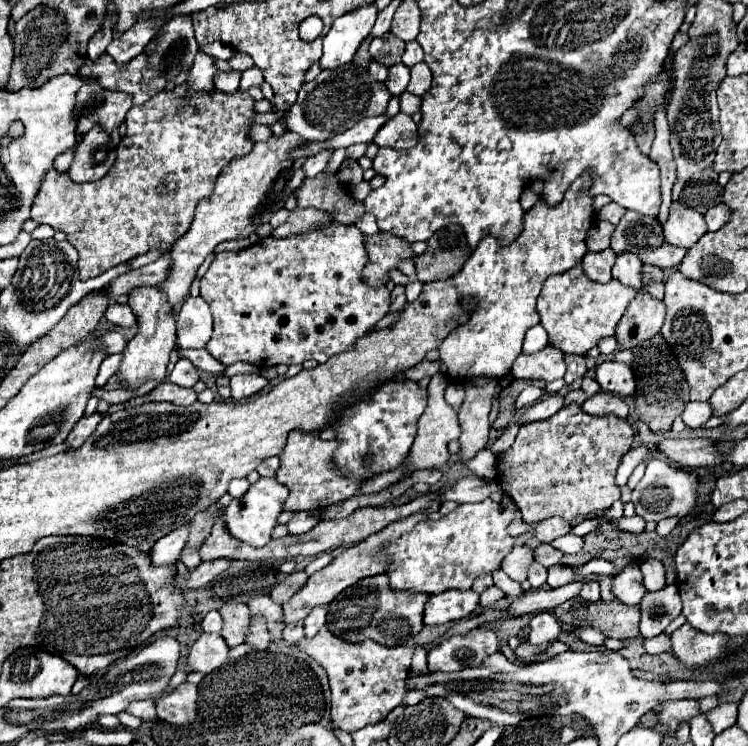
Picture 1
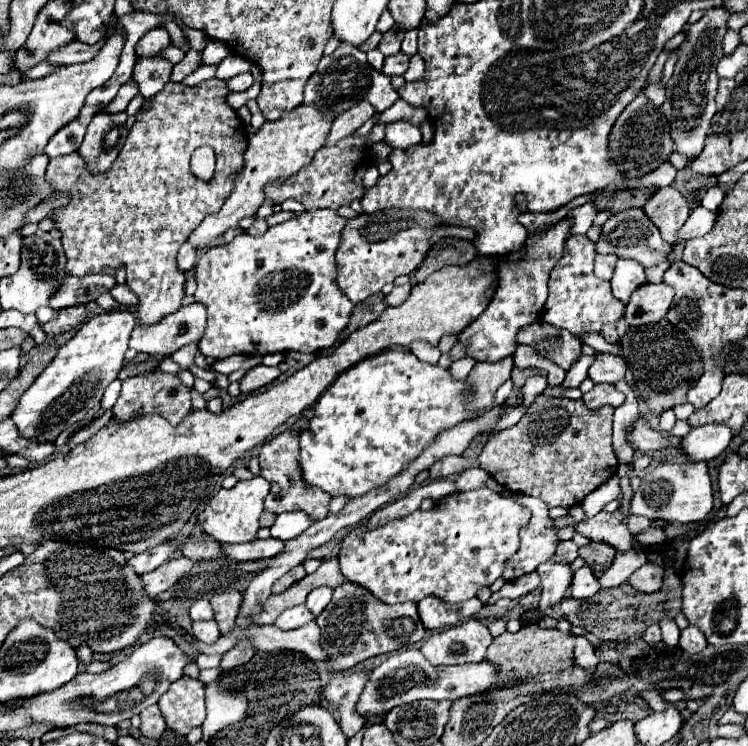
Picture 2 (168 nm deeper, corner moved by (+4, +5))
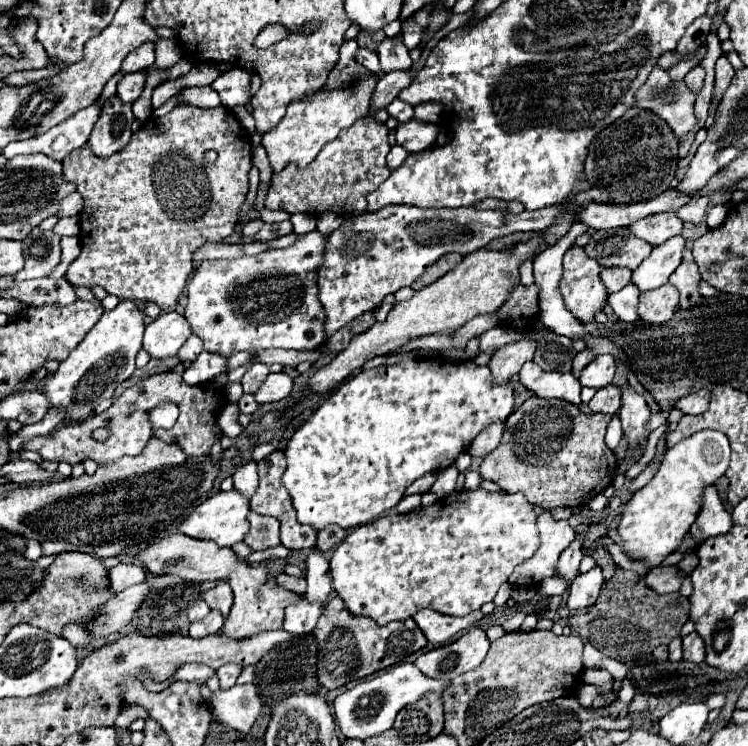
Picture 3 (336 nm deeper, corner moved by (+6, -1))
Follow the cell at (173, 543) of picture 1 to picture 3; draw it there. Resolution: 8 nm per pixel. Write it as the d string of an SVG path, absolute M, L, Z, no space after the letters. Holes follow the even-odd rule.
M120 563L120 565L110 569L108 577L110 577L110 587L118 593L118 591L122 591L122 589L126 589L130 585L142 583L146 579L146 569L140 567L140 565Z

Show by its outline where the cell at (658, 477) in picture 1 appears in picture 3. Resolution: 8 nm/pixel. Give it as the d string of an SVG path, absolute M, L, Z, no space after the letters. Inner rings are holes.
M714 485L704 487L698 517L690 527L692 535L696 535L696 541L702 543L708 537L730 531L730 527L732 527L732 519L730 519L730 513L724 509L724 505L718 497L718 491L714 489Z

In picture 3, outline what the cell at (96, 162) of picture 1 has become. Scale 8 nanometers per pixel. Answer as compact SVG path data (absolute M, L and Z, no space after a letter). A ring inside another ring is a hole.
M118 97L106 99L106 103L102 105L100 119L90 133L88 147L100 159L112 157L128 145L132 137L132 121L132 105L122 105Z

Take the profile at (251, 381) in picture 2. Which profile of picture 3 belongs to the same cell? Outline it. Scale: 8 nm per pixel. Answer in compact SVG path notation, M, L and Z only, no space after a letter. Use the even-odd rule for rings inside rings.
M270 373L254 393L254 399L258 403L274 403L288 397L290 389L292 389L292 379L286 373Z

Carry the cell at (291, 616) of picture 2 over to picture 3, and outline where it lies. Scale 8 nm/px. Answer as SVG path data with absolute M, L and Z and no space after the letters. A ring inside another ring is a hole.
M302 599L300 603L286 607L286 617L284 617L282 629L296 633L296 635L308 635L308 633L312 633L320 613L322 613L320 603L306 603L306 599Z

